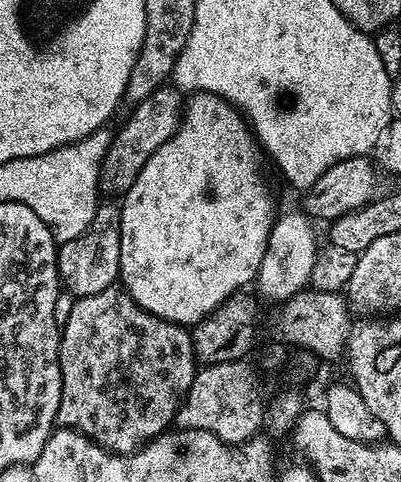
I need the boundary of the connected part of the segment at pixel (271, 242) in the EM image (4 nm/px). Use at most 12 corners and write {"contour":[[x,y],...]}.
{"contour":[[304,210],[276,216],[255,288],[284,301],[309,287],[319,250]]}

